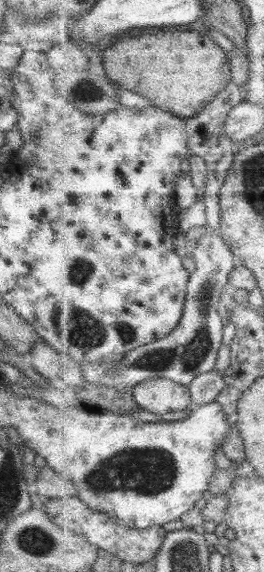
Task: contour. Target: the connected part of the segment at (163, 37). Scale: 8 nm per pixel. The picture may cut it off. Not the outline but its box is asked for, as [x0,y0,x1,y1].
[101,28,233,119]

